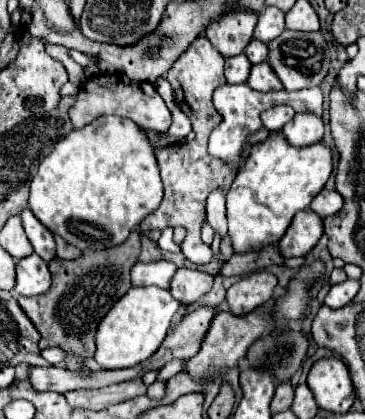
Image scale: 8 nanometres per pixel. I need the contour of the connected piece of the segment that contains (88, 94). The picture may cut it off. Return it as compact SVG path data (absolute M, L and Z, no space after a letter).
M100 73L100 75L88 77L84 85L80 87L74 105L70 107L70 119L72 119L74 129L82 129L84 125L92 123L94 119L102 115L118 115L118 117L138 123L140 127L154 129L158 133L166 133L172 123L170 111L166 103L162 101L162 97L156 93L152 83L136 83L136 81L126 79L122 73L114 73L114 75Z

